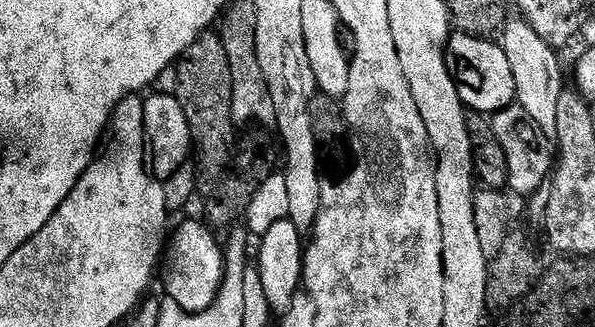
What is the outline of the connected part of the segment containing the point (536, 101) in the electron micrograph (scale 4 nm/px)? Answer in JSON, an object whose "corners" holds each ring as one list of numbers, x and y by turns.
{"corners":[[508,20,501,30,501,44,505,51,505,59,509,59,509,67,513,71,515,99,518,105,533,119,536,129,544,138,554,139,557,135,557,102,565,88,563,69,559,66,556,46,545,43,537,31,527,21]]}

